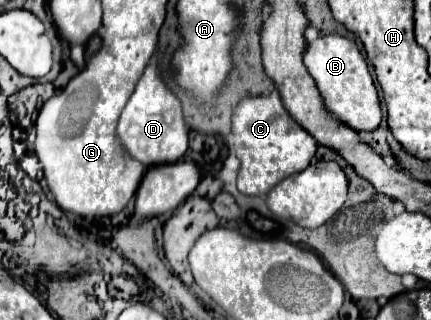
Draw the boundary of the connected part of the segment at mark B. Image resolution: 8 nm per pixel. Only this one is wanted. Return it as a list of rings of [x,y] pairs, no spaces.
[[[328,34],[318,40],[314,40],[306,52],[304,52],[304,64],[314,78],[326,108],[334,112],[344,124],[354,128],[356,132],[370,132],[376,130],[380,124],[380,100],[378,92],[374,86],[374,80],[368,72],[368,66],[354,44],[354,40],[338,36],[338,34]]]

